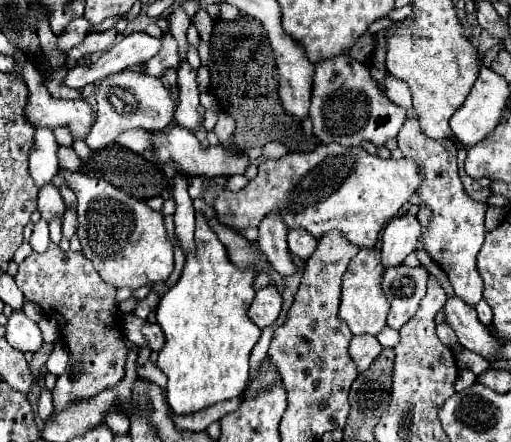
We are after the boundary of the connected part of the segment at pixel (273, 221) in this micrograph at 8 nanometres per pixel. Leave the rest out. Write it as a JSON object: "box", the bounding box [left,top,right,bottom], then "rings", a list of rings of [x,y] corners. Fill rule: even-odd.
{"box":[260,213,298,277],"rings":[[[272,213],[270,217],[266,217],[266,221],[262,221],[260,229],[260,249],[262,253],[266,253],[268,261],[274,265],[274,269],[284,275],[284,277],[292,277],[298,273],[298,267],[292,261],[288,243],[286,243],[286,225],[282,225],[282,219]]]}

